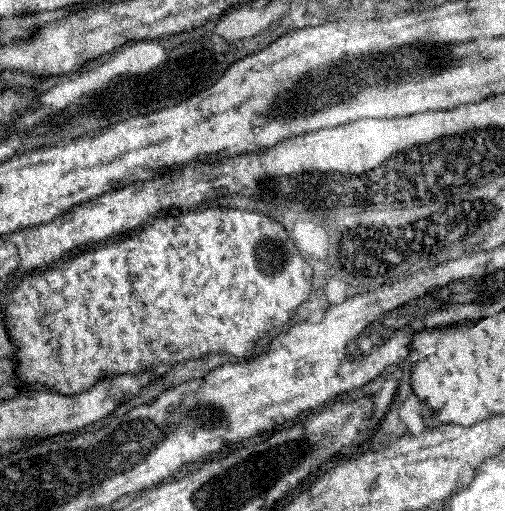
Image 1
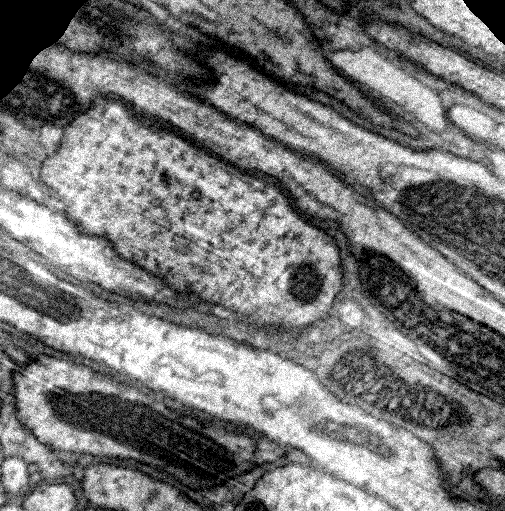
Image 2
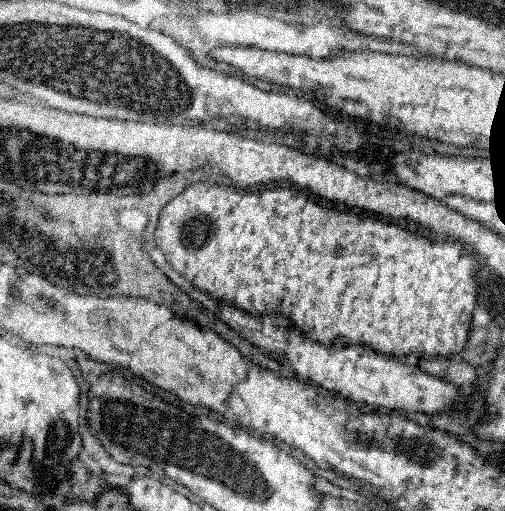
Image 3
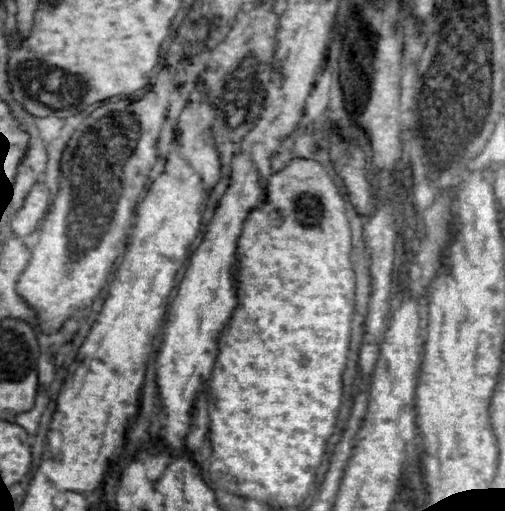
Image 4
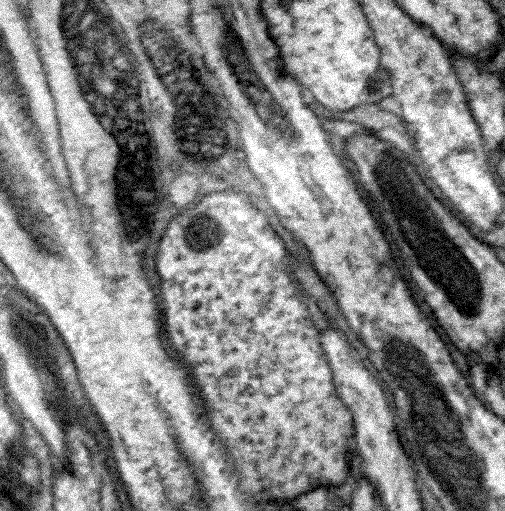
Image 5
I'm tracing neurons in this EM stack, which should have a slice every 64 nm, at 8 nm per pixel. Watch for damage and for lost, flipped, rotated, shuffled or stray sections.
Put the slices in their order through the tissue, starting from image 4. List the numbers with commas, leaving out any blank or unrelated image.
4, 3, 2, 5, 1

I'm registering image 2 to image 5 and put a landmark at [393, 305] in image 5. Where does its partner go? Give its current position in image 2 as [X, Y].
[109, 346]

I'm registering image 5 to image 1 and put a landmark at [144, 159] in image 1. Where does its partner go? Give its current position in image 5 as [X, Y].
[127, 377]

